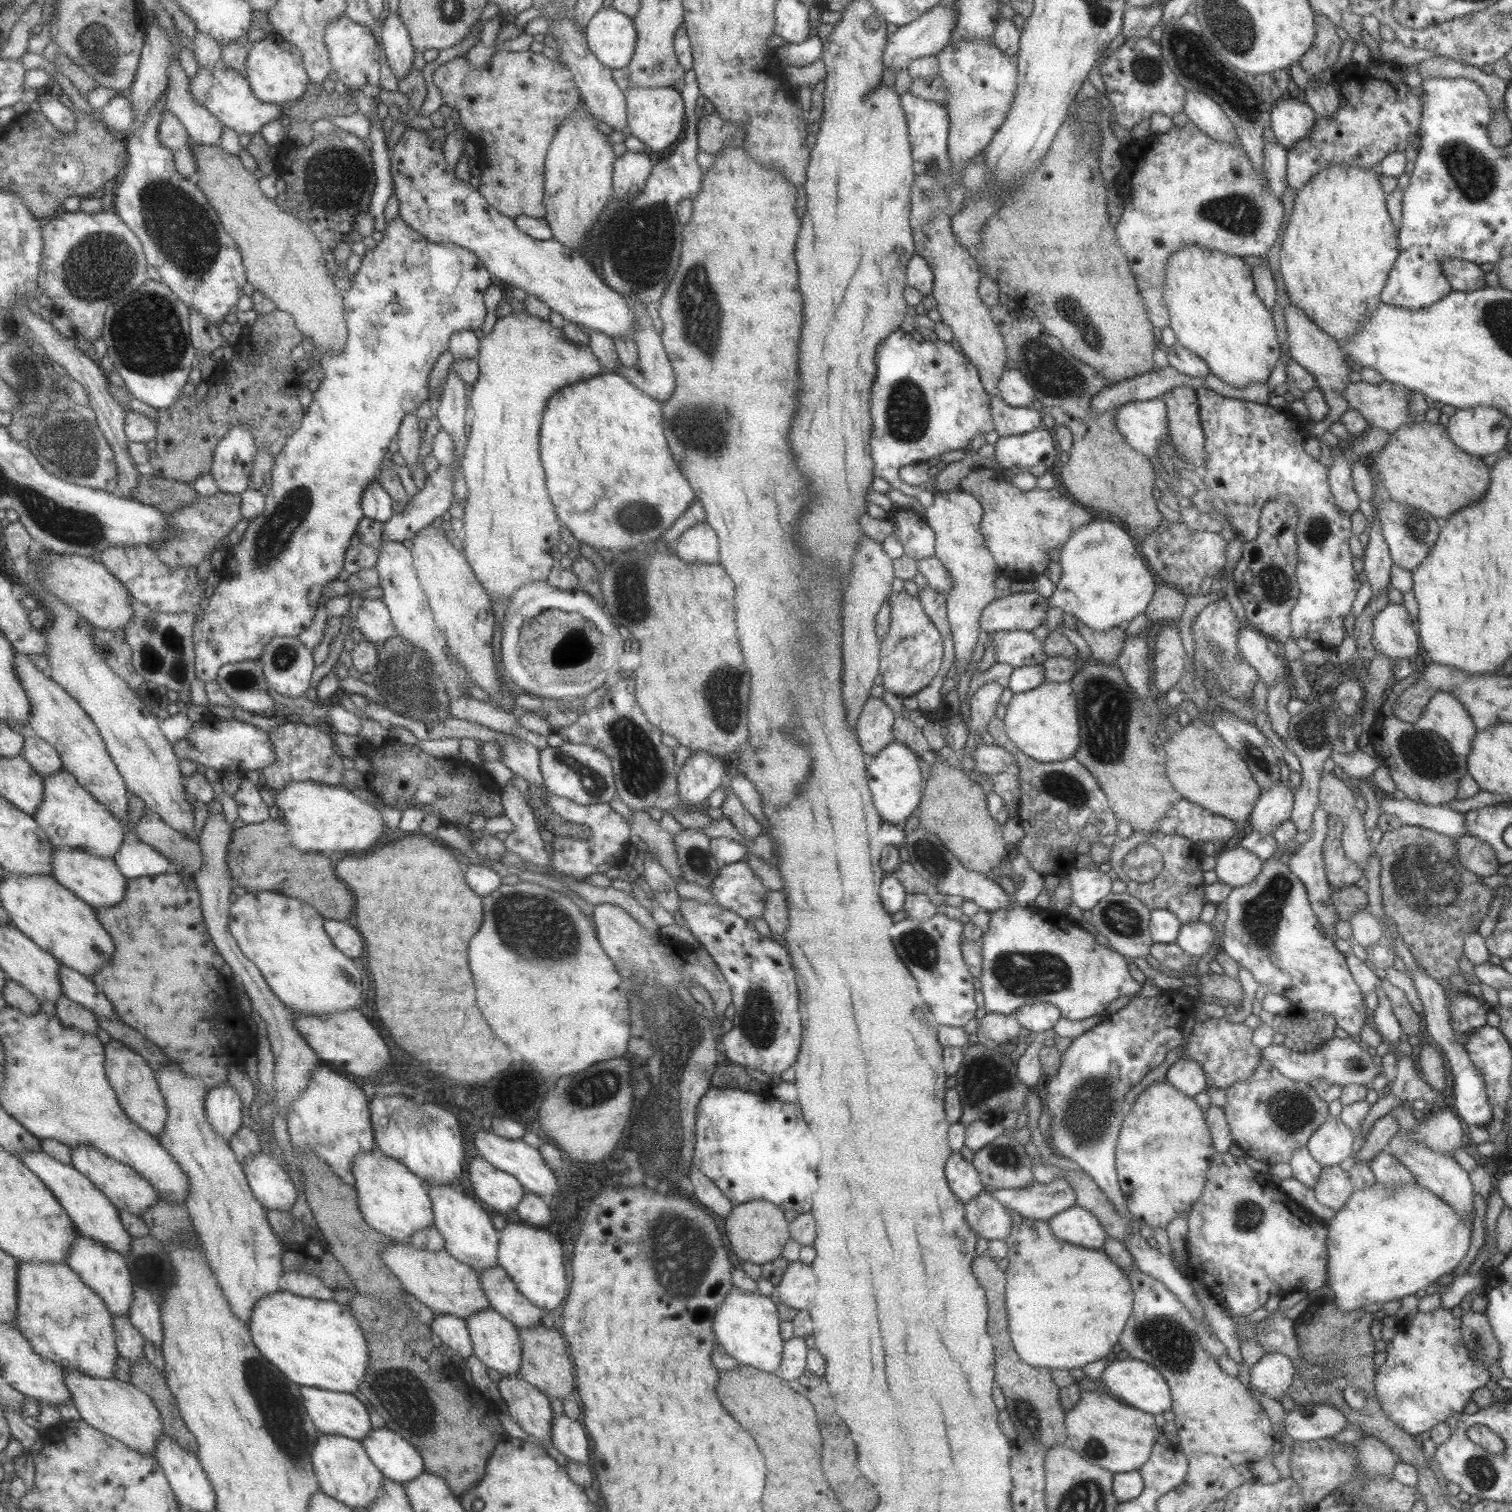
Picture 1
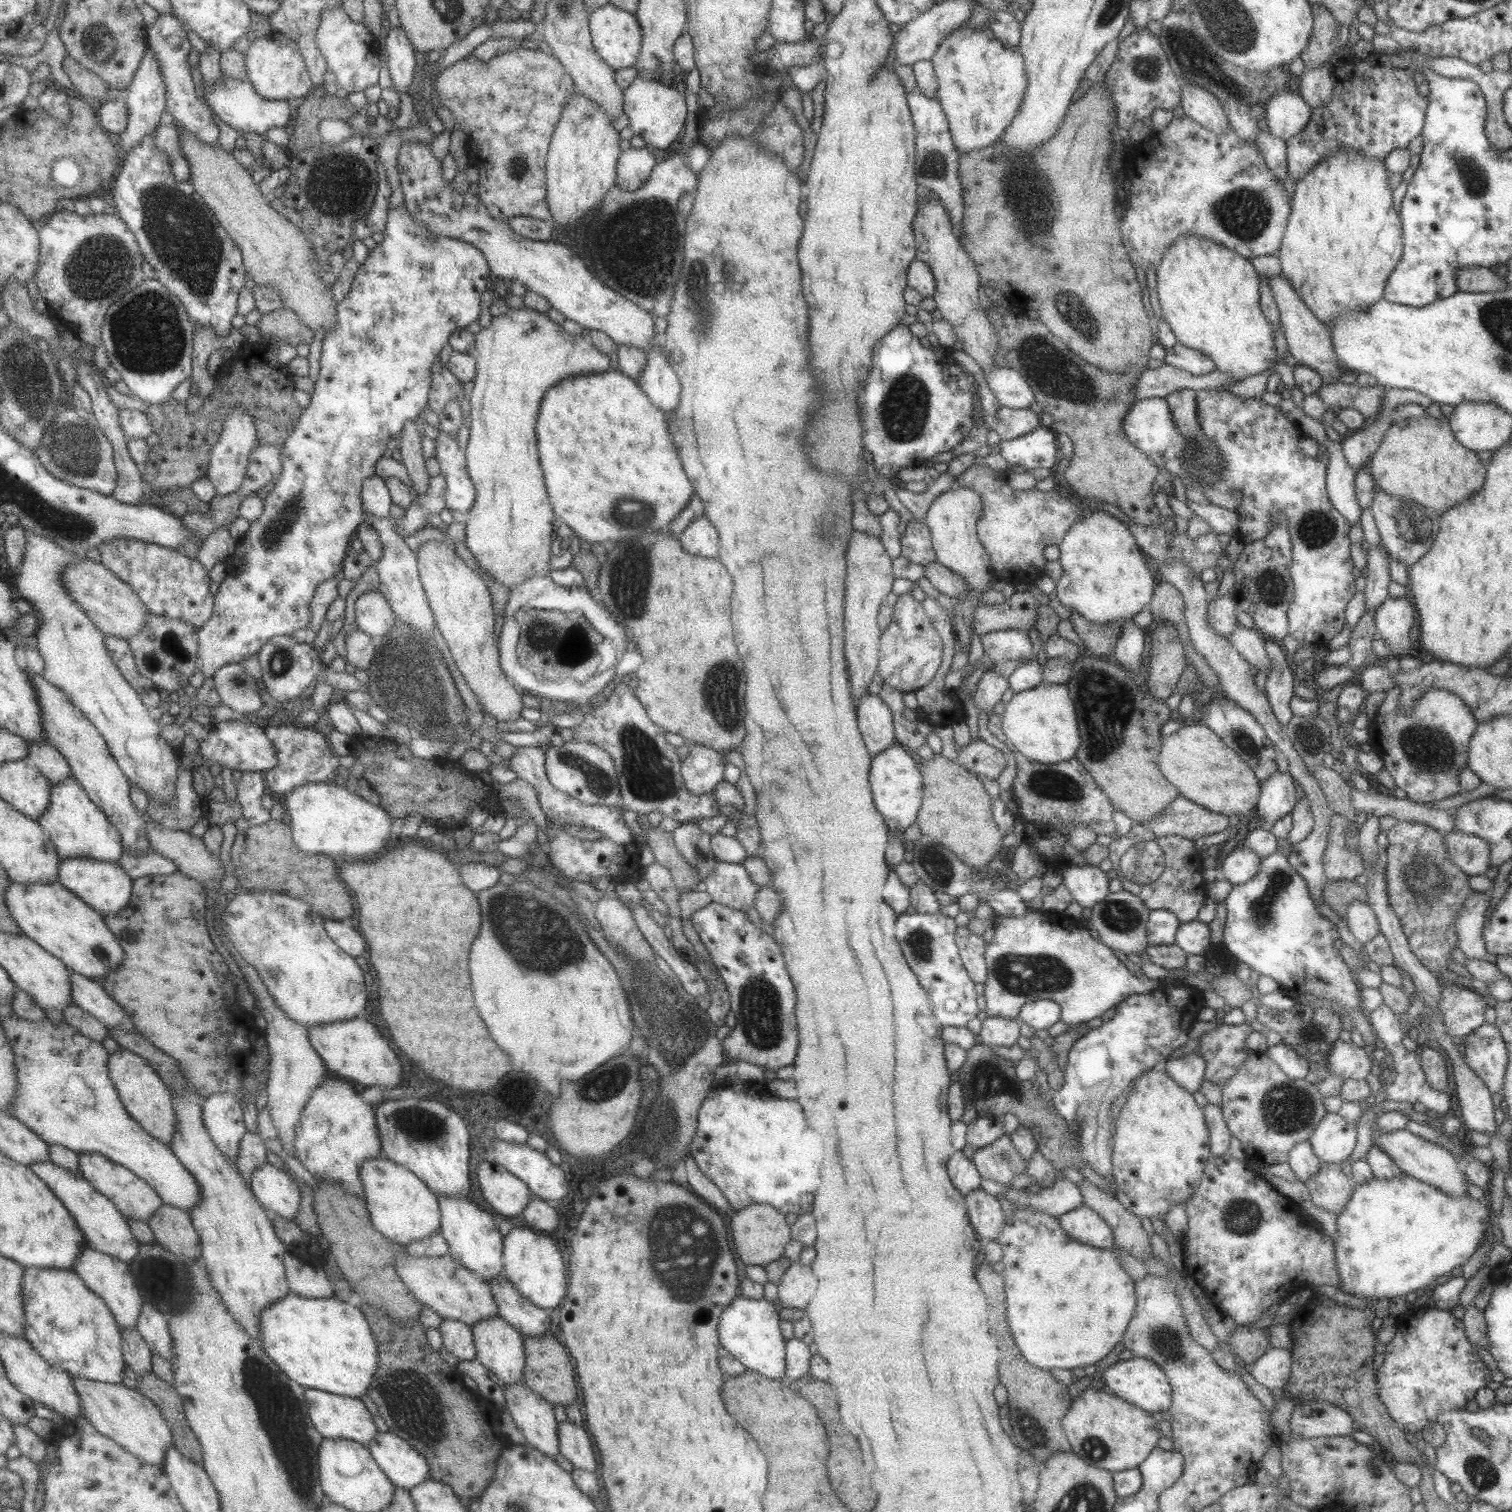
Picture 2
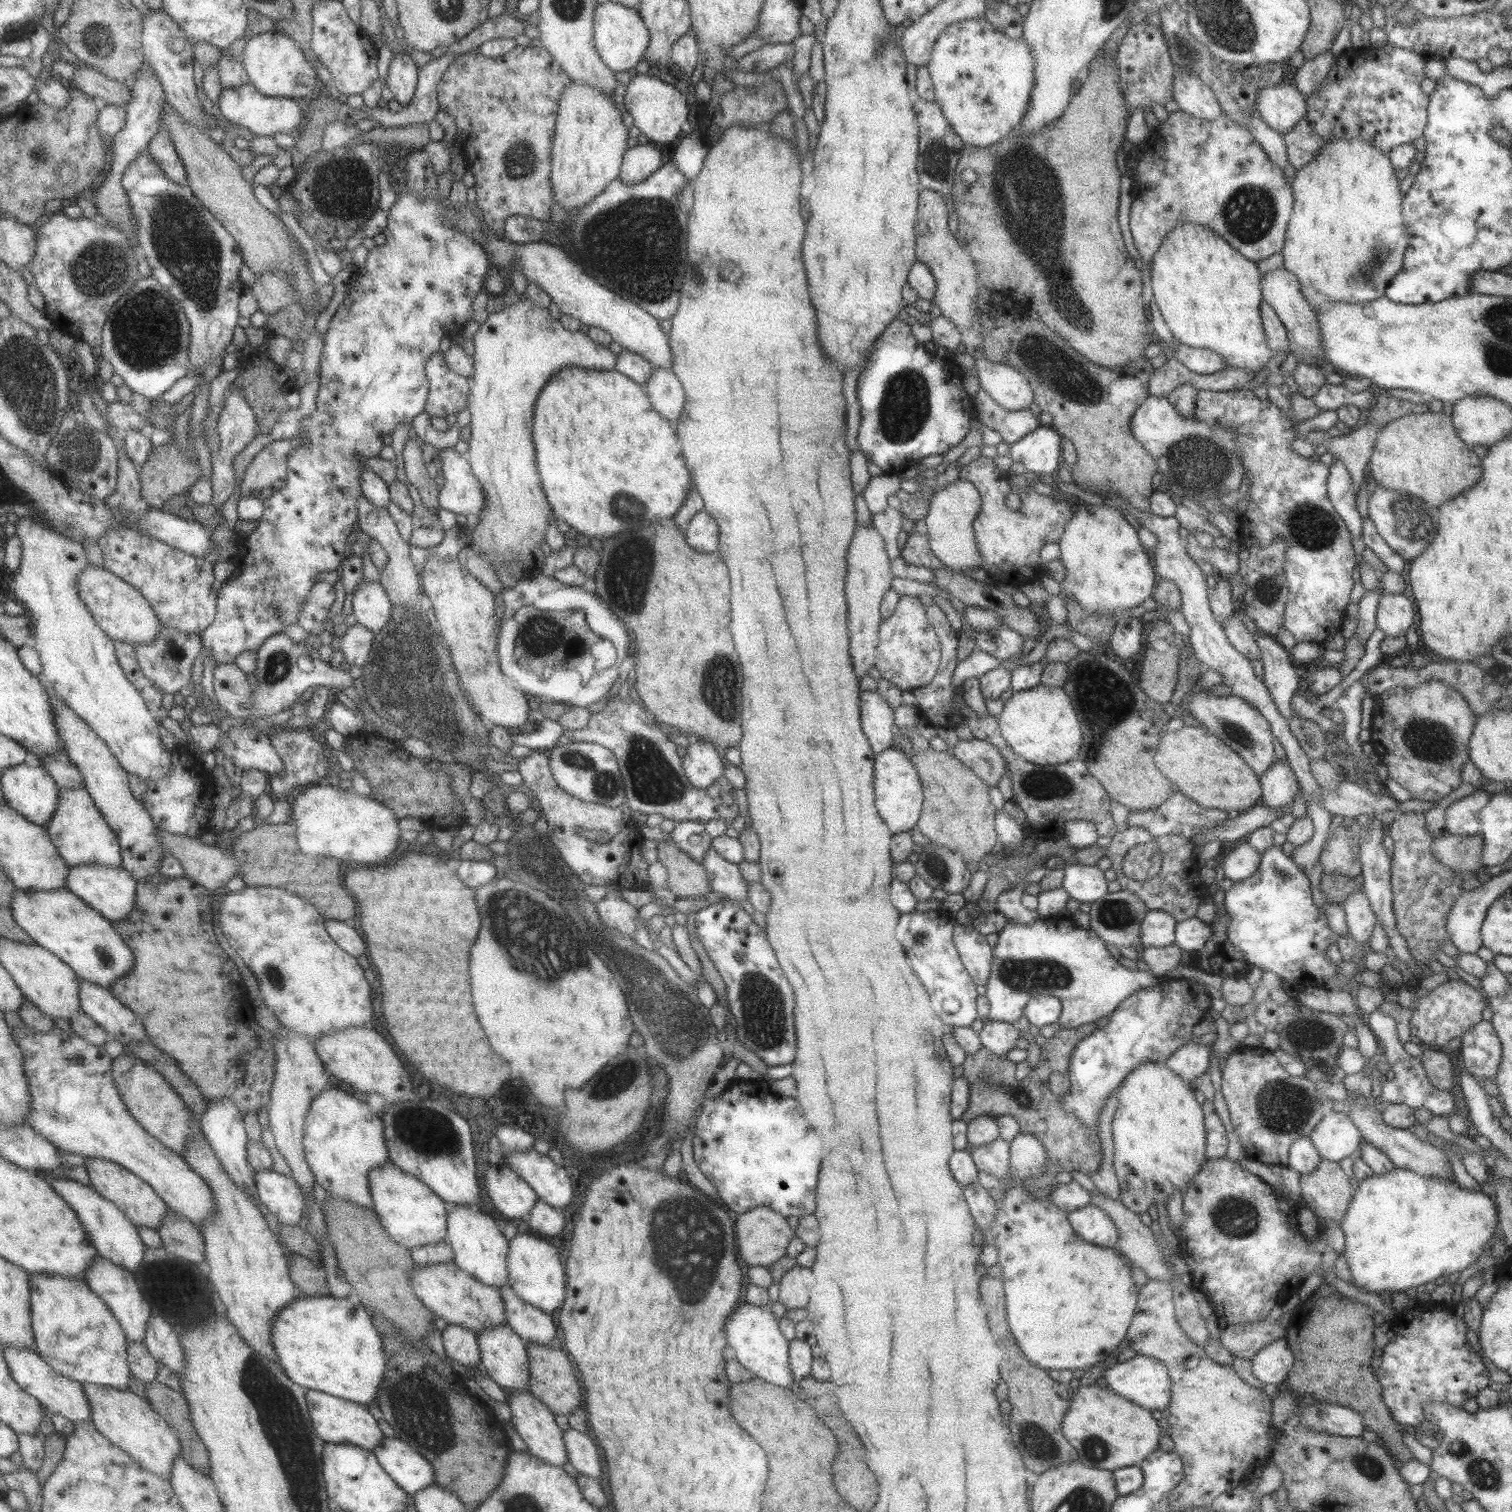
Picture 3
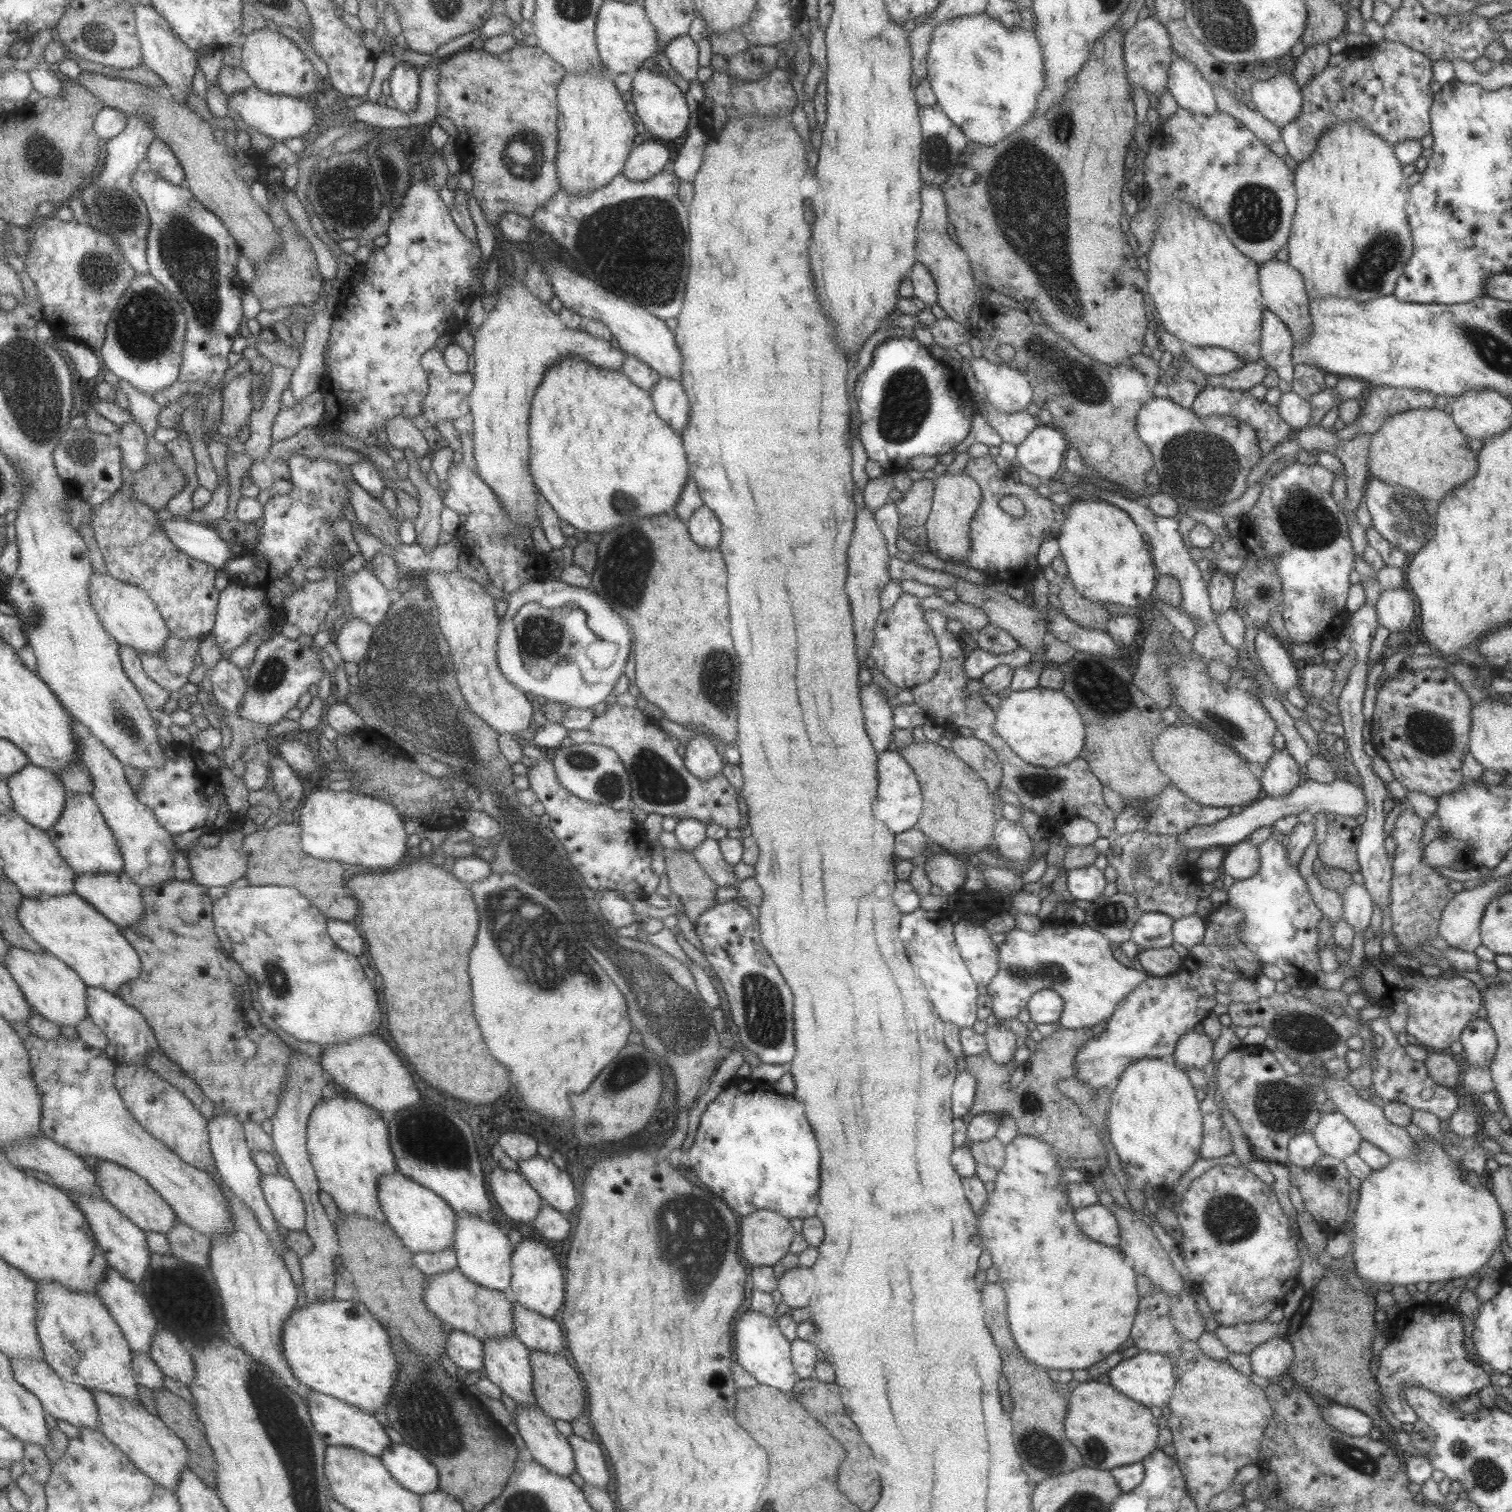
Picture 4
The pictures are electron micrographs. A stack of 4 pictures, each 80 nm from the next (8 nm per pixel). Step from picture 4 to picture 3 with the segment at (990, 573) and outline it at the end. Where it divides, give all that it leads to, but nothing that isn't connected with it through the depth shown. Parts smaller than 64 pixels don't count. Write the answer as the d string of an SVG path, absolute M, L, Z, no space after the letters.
M979 456L959 470L959 478L970 482L980 494L980 511L973 521L974 537L982 556L982 568L996 585L1017 587L1044 576L1044 565L1039 550L1045 542L1057 542L1063 535L1064 524L1073 519L1075 502L1057 500L1054 493L1042 495L1033 484L1013 490L1017 492L1021 504L1013 510L1006 505L1010 484L998 476L993 460Z

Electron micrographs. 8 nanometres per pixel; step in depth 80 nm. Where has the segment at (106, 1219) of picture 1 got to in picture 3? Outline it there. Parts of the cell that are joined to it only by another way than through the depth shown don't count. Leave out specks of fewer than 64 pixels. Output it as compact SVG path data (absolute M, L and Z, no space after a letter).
M55 1178L51 1186L78 1212L78 1217L84 1224L92 1244L97 1247L98 1254L107 1257L115 1264L123 1265L128 1271L135 1272L140 1269L145 1251L148 1246L143 1242L137 1225L123 1212L123 1209L109 1200L93 1187L85 1186L72 1179Z

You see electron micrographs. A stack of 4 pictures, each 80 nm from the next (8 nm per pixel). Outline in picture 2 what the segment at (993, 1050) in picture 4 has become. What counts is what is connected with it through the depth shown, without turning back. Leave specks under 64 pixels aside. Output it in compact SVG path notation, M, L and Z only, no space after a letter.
M987 1016L981 1021L978 1042L984 1045L1011 1046L1019 1038L1019 1021L1007 1017Z

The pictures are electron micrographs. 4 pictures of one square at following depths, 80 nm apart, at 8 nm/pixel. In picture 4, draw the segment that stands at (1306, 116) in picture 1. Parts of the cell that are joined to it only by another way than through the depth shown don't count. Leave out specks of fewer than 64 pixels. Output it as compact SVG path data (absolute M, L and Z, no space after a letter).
M1280 70L1273 78L1253 84L1251 101L1263 118L1281 129L1298 115L1302 92L1295 80Z

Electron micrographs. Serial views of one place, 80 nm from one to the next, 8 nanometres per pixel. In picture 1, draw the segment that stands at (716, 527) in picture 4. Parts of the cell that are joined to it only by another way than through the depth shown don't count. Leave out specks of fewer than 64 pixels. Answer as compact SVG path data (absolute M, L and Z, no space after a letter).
M706 523L687 528L676 538L671 549L687 564L719 563L718 540L715 532Z

